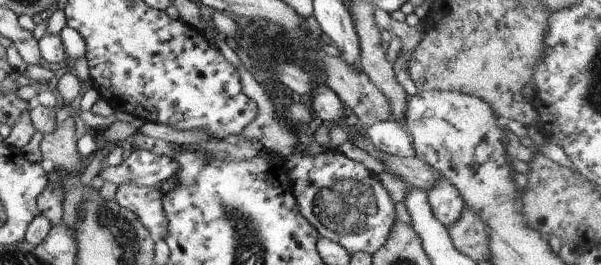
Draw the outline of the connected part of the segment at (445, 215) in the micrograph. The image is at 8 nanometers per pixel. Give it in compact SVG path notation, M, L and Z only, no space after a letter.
M442 175L426 193L432 215L442 225L450 226L460 217L464 203L456 188Z

